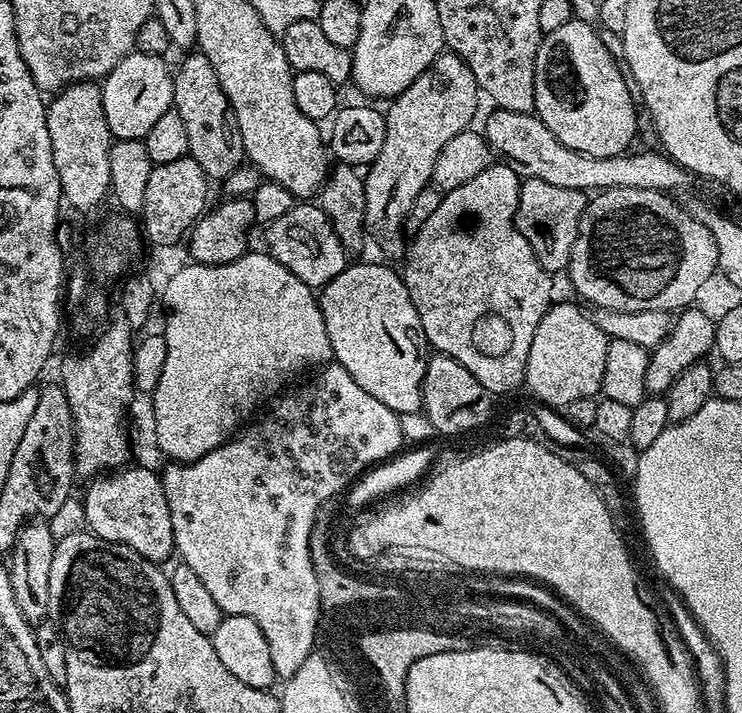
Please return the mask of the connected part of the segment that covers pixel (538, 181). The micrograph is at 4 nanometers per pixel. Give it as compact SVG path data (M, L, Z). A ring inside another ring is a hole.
M529 176L521 183L516 228L522 234L522 238L530 242L534 258L538 258L540 265L549 274L563 273L567 269L585 203L585 193L566 190L566 186L554 186L550 182L542 182L542 178L537 176Z

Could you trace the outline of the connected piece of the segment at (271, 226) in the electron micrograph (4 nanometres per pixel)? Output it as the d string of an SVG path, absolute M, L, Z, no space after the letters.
M296 202L282 218L274 218L264 229L264 244L269 256L273 256L290 274L302 278L306 286L319 290L330 283L350 263L350 256L345 252L335 233L334 226L326 213L316 202Z

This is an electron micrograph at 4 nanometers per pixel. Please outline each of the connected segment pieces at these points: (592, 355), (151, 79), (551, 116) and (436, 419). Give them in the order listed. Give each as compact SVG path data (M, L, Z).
M553 303L534 330L534 342L530 342L524 384L542 403L556 410L564 409L566 402L595 397L602 386L602 374L606 374L608 335L576 304Z
M134 50L114 70L103 77L101 87L102 107L105 111L109 134L116 140L143 140L154 122L173 107L173 69L164 65L159 56Z
M568 20L541 39L534 66L535 115L539 116L550 134L570 150L578 150L594 158L623 156L633 147L632 139L638 136L638 104L630 94L628 82L629 77L622 74L620 64L610 50L602 46L602 38L598 38L595 30L578 20Z
M432 354L426 360L426 374L424 375L424 403L422 413L436 427L437 433L444 436L460 436L463 432L472 432L480 428L492 416L493 393L487 392L462 366L462 362L454 362L454 358Z

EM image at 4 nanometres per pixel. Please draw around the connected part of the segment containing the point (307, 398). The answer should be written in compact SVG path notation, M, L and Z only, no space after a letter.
M329 362L317 372L320 373L316 380L293 392L285 391L261 420L253 419L227 444L220 444L210 454L191 462L165 463L160 476L170 506L179 559L202 578L206 590L210 590L224 613L248 616L258 622L281 681L297 673L318 643L320 596L319 580L311 561L312 517L322 512L324 500L335 492L343 493L373 465L399 453L405 443L397 412L382 406L378 398L370 398L345 368Z

